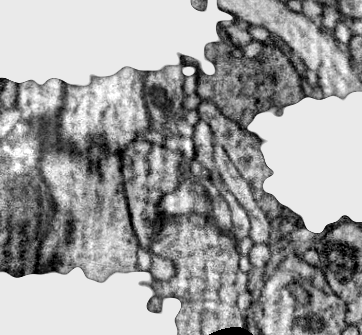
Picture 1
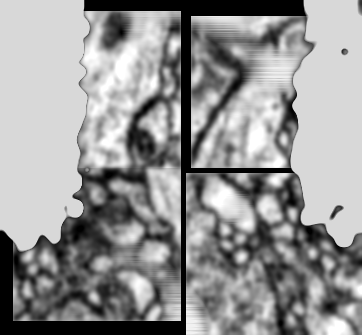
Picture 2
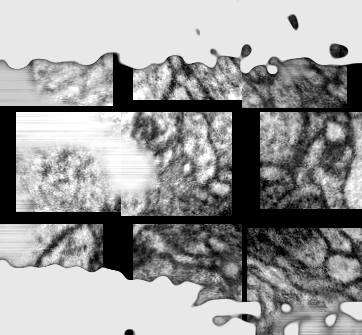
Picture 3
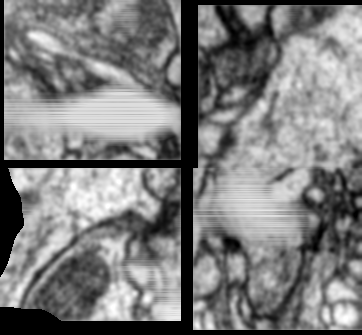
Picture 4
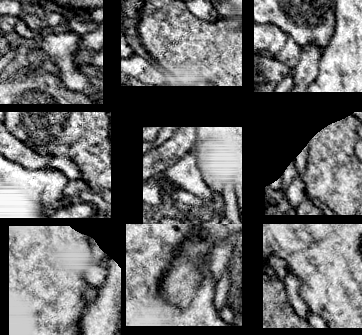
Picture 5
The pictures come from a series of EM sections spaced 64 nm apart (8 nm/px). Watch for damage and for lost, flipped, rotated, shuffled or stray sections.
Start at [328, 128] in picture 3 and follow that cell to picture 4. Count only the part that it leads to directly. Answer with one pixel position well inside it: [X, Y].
[335, 291]

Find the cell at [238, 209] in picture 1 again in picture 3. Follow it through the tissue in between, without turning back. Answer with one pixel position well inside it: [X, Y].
[232, 272]

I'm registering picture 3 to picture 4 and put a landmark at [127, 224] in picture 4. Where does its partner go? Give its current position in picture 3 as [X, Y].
[83, 241]

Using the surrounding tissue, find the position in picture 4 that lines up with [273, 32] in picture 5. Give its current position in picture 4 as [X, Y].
[132, 277]

